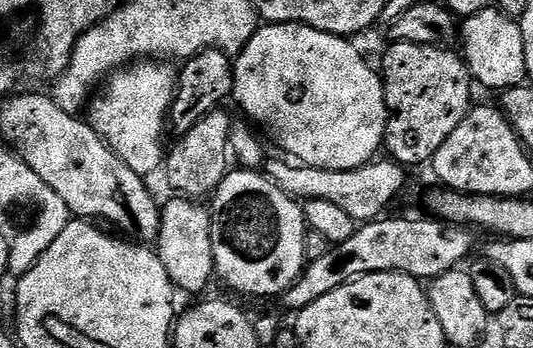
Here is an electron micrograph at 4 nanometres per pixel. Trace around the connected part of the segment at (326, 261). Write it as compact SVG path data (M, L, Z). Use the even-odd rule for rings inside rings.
M436 217L389 218L370 219L368 223L360 224L357 232L347 237L347 241L330 246L319 261L306 262L301 276L284 293L286 309L290 313L302 311L307 305L319 301L319 297L327 297L331 289L339 289L344 283L371 273L403 273L418 281L432 281L443 273L458 270L470 258L474 232L468 227L443 223Z

